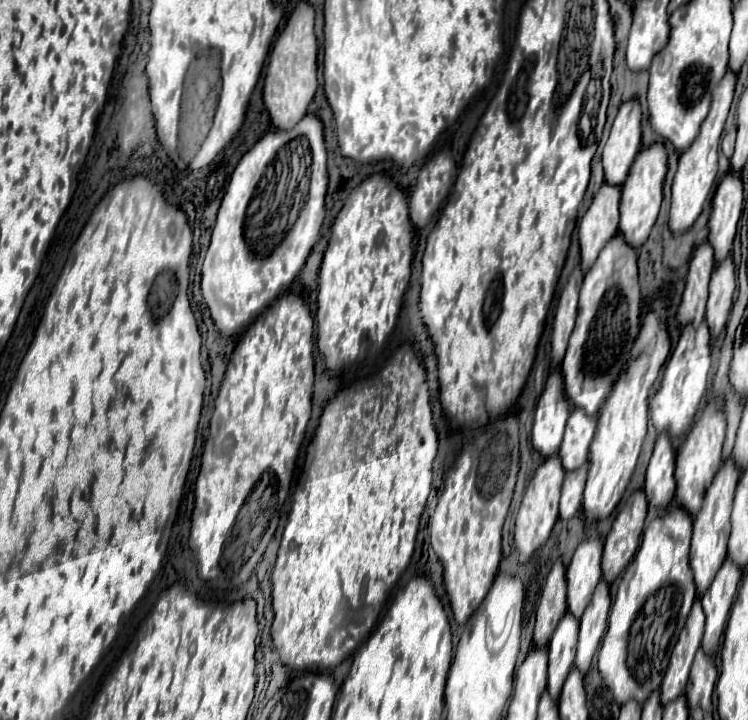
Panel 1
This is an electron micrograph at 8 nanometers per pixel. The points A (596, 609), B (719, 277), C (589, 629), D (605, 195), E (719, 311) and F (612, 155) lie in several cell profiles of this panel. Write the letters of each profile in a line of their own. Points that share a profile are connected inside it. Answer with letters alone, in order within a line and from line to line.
A C
B E
D
F

